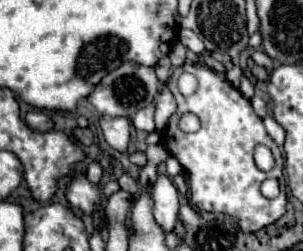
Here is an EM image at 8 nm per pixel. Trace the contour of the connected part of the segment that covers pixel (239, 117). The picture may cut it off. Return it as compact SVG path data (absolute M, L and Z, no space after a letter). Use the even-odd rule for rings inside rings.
M196 63L196 65L182 65L182 67L176 67L172 77L168 79L168 87L178 103L178 111L172 115L168 127L162 131L162 145L182 163L184 167L184 173L188 177L188 185L190 185L190 203L198 209L198 211L210 211L210 213L226 213L230 217L234 217L238 221L238 227L246 233L254 233L270 223L274 223L276 219L280 219L284 213L286 213L286 181L284 181L284 157L280 153L280 147L270 139L270 135L266 133L264 129L264 123L262 119L252 111L252 105L248 99L242 97L242 93L232 87L222 75L218 75L216 71L204 67L202 63ZM180 73L192 73L196 75L198 79L198 91L190 97L184 97L180 91L178 91L178 77ZM184 113L194 113L200 121L202 121L202 127L196 131L196 133L184 133L180 127L178 127L178 121ZM262 143L266 147L270 147L274 159L276 159L276 167L270 171L270 173L264 173L256 167L254 163L254 147ZM268 177L276 177L280 181L280 195L276 199L266 199L262 193L260 193L260 183Z

